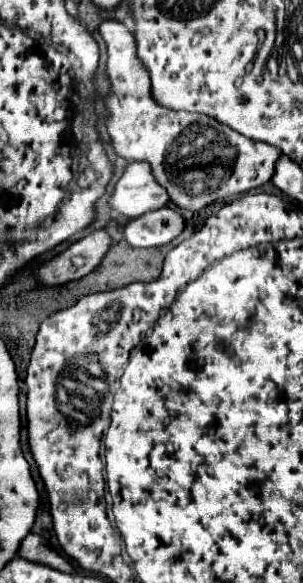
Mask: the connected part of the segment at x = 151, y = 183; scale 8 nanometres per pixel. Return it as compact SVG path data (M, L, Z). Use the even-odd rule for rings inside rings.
M131 162L127 166L127 172L119 178L115 194L109 202L119 214L137 218L145 212L167 206L169 194L155 180L153 170L147 162Z

